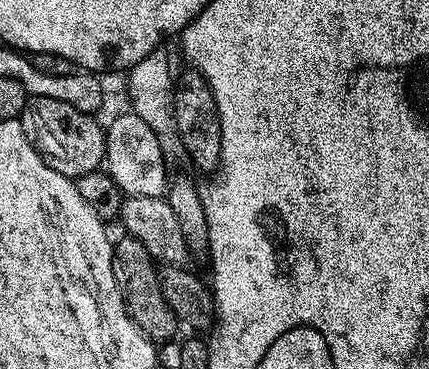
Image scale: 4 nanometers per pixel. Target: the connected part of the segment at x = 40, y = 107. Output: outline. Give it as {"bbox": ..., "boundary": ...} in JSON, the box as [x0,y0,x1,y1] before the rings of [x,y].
{"bbox":[21,97,107,180],"boundary":[[[28,97],[21,115],[27,138],[39,149],[43,159],[57,172],[72,180],[80,180],[104,165],[107,156],[107,132],[94,113],[73,108],[56,98]]]}

